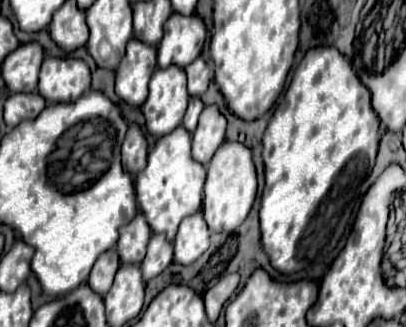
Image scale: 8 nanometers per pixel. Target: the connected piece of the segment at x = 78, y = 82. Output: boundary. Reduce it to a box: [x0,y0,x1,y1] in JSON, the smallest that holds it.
[38,58,90,102]

